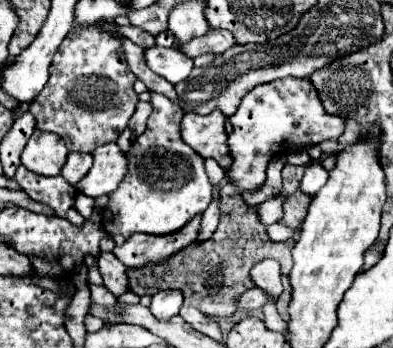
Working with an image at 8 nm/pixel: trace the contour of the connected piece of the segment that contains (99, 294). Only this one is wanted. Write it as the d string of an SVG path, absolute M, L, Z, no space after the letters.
M90 284L90 292L92 292L92 302L104 304L104 306L112 306L116 302L116 298L104 286L92 286Z

